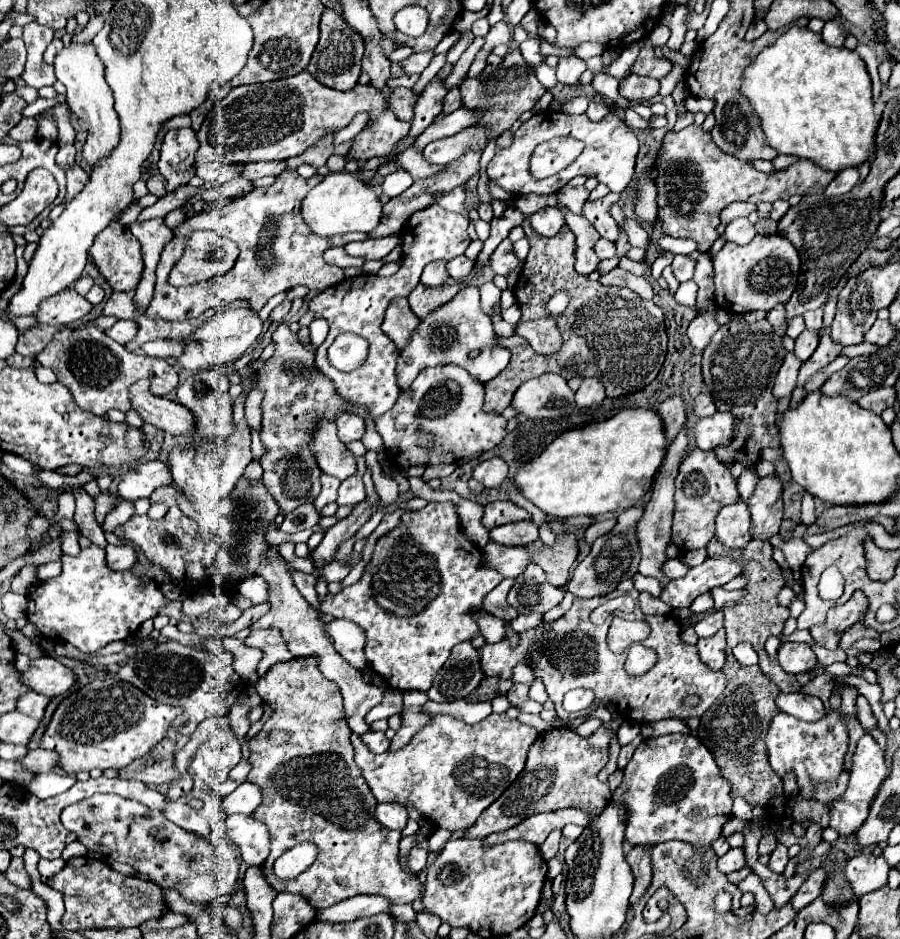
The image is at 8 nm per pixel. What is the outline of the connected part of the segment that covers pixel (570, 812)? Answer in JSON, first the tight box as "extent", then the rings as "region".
{"extent":[486,808,588,846],"region":[[[576,808],[536,814],[536,816],[526,818],[524,822],[520,822],[518,826],[510,828],[510,830],[490,834],[486,838],[486,842],[492,846],[496,842],[506,842],[506,840],[526,840],[526,842],[534,842],[536,846],[540,846],[554,828],[564,828],[566,824],[586,826],[588,814],[584,810],[576,810]]]}

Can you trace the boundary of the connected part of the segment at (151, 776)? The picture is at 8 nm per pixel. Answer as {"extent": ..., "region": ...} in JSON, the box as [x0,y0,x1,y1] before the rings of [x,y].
{"extent":[118,740,178,784],"region":[[[170,740],[160,742],[152,754],[144,758],[136,758],[130,766],[118,770],[118,778],[122,780],[138,780],[144,784],[170,784],[178,772],[174,770],[174,744]]]}

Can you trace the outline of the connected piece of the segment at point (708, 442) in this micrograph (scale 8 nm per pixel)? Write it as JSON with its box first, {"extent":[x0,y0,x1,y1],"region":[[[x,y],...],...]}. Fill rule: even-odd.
{"extent":[694,412,734,450],"region":[[[716,412],[708,418],[700,418],[694,426],[694,442],[702,450],[724,446],[734,436],[734,418],[728,412]]]}

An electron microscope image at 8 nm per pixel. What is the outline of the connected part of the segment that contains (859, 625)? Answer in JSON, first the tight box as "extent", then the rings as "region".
{"extent":[840,614,880,648],"region":[[[864,614],[860,616],[860,620],[856,622],[856,626],[852,626],[852,628],[848,628],[842,634],[842,640],[840,640],[840,648],[850,648],[856,640],[860,640],[860,638],[878,638],[880,634],[876,632],[876,630],[872,630],[872,628],[864,628]]]}

